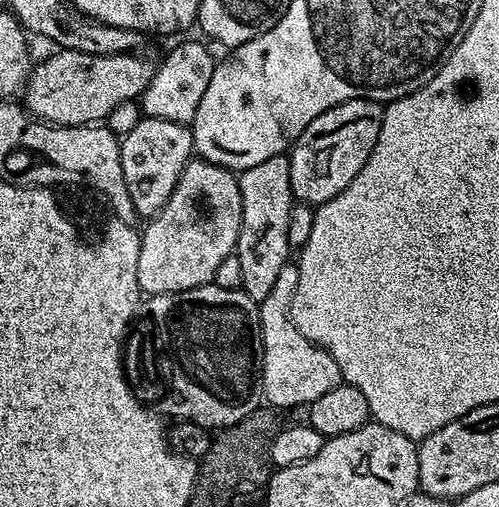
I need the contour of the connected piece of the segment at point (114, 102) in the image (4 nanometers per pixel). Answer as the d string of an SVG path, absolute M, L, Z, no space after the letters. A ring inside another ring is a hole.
M57 49L45 62L31 67L28 81L22 87L22 102L29 114L54 126L90 126L107 119L118 104L136 102L150 84L154 73L153 63L143 62L140 54L115 54L114 56L90 56L86 52Z

